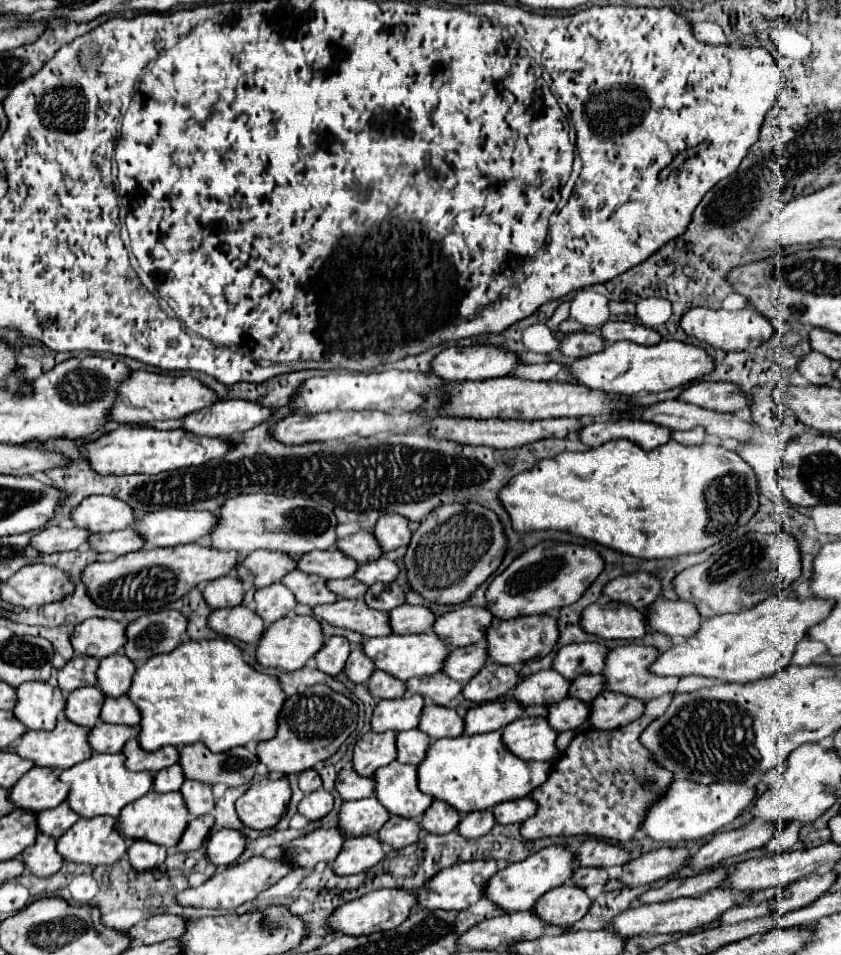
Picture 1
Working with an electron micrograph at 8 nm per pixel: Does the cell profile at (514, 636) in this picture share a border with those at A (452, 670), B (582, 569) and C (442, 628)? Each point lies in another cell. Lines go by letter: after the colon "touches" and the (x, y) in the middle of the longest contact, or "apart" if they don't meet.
A: touches (485, 650)
B: touches (518, 617)
C: touches (487, 628)

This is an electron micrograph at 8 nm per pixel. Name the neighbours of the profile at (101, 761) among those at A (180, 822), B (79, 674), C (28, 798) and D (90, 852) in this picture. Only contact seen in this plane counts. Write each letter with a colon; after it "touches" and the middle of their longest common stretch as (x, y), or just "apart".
A: touches (133, 802)
B: apart
C: touches (66, 784)
D: touches (99, 815)

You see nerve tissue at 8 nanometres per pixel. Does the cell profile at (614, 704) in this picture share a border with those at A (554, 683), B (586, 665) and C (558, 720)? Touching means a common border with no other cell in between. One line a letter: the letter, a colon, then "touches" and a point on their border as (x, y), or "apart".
A: apart
B: apart
C: touches (588, 715)

